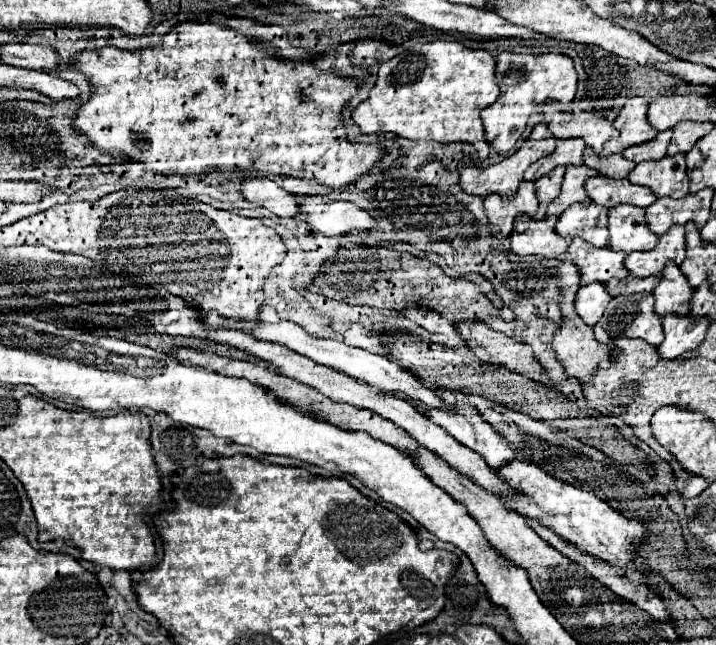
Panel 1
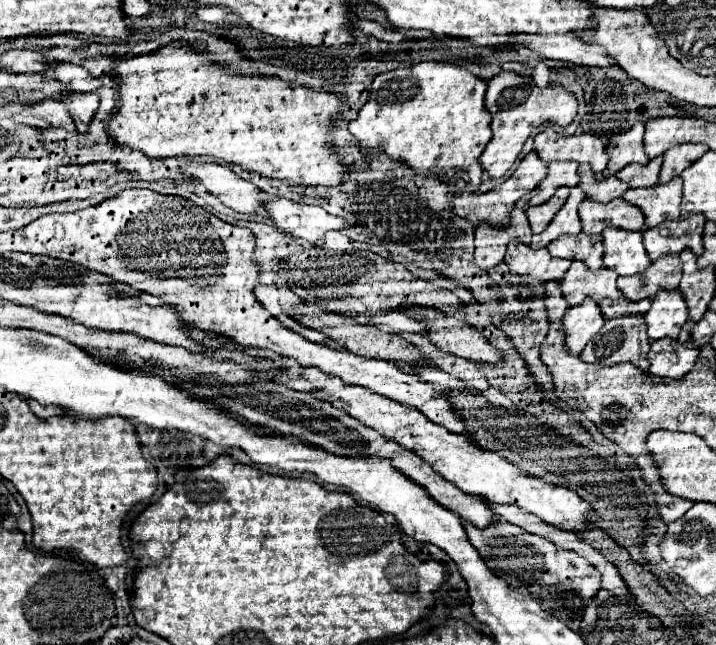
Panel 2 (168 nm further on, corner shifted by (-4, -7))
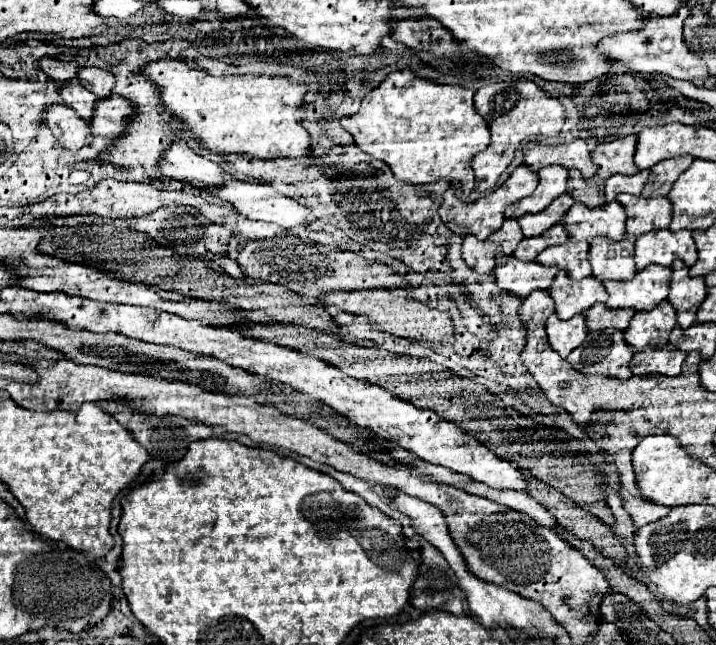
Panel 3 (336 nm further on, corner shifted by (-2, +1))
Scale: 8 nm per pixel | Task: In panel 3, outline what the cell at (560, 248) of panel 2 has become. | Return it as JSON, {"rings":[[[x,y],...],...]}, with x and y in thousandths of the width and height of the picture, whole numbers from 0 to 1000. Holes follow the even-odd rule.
{"rings":[[[793,372],[791,378],[782,378],[779,384],[763,384],[763,391],[754,391],[751,406],[765,412],[779,409],[796,425],[796,431],[813,434],[824,428],[824,403],[818,403],[821,381],[824,381],[821,375]]]}

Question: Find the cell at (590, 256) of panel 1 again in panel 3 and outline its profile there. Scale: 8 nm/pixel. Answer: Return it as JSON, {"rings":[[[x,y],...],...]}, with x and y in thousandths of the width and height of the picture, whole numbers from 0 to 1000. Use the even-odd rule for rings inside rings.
{"rings":[[[785,419],[777,425],[768,456],[777,468],[777,487],[785,496],[821,481],[832,468],[846,468],[846,447],[841,447],[841,434],[830,434],[824,428],[813,434],[796,434],[796,428],[791,428]]]}

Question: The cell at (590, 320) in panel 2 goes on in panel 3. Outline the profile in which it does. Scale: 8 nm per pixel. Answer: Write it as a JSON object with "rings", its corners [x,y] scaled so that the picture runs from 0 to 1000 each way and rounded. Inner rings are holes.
{"rings":[[[771,487],[763,496],[763,518],[765,518],[768,536],[785,555],[791,555],[821,521],[818,490],[816,487],[807,487],[807,490],[799,490],[796,496],[779,496],[779,490]]]}

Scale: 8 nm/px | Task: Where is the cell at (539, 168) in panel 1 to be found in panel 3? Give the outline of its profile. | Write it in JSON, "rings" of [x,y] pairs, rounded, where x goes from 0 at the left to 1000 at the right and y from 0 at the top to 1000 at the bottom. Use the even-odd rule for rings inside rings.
{"rings":[[[774,254],[768,260],[757,260],[751,273],[754,273],[754,282],[746,301],[735,304],[735,310],[723,310],[723,316],[712,316],[712,322],[707,322],[707,338],[726,338],[729,332],[737,332],[737,329],[754,329],[774,307],[791,298],[791,279],[793,279],[791,260],[779,260]]]}

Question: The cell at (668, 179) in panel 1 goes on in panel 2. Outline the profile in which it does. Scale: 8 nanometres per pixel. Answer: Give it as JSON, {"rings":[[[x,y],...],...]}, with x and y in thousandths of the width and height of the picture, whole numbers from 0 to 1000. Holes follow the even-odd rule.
{"rings":[[[941,276],[933,285],[913,288],[913,291],[897,291],[897,295],[877,295],[872,301],[872,310],[891,319],[902,338],[899,357],[913,353],[930,341],[947,341],[950,338],[950,276]]]}

